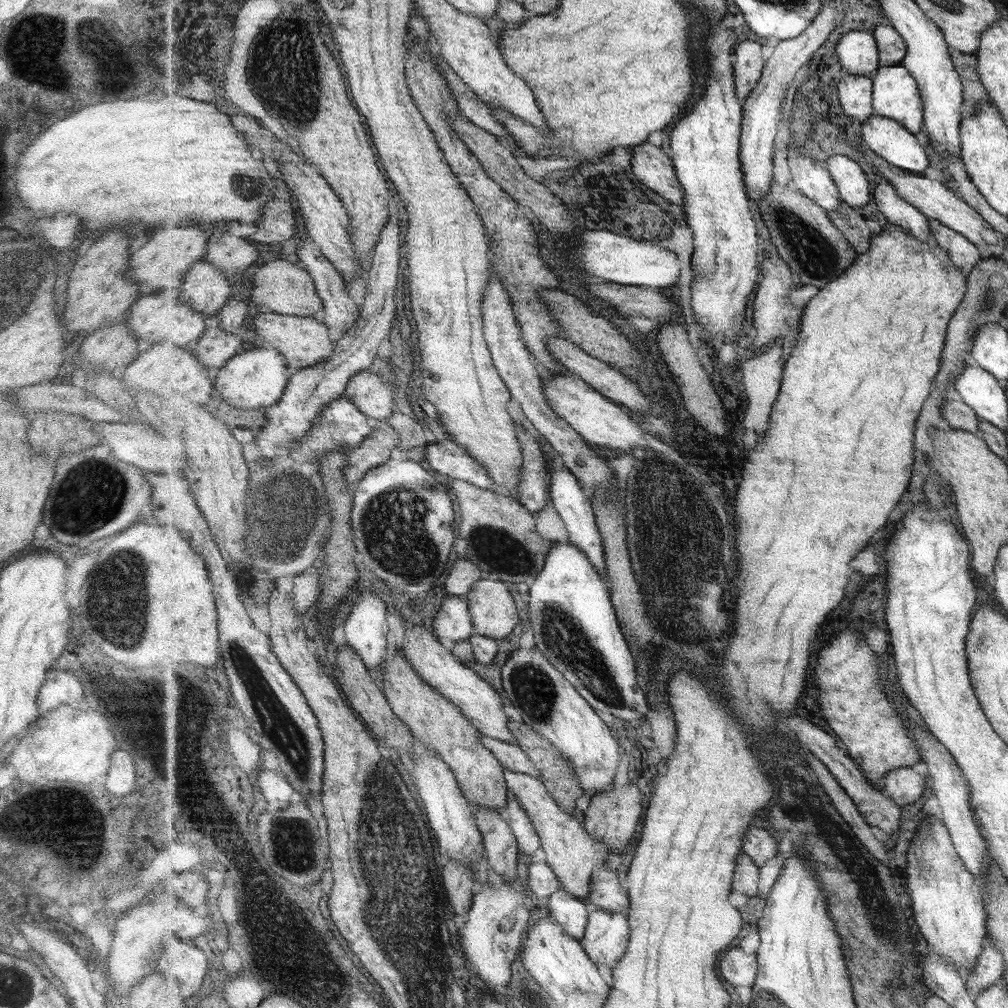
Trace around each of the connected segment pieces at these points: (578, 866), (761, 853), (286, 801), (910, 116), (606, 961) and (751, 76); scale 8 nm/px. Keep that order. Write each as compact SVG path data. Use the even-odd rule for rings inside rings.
M508 769L504 774L509 793L516 796L535 825L537 834L542 840L546 863L559 877L566 891L585 900L591 892L593 871L597 866L604 866L607 857L611 856L607 843L591 838L584 821L579 822L571 816L570 811L559 806L539 777Z
M751 825L743 837L742 852L754 858L761 867L779 854L777 846L779 839L774 832Z
M264 768L259 772L257 784L269 802L270 808L284 809L297 799L297 790L287 778L281 778L275 770Z
M901 64L882 66L873 77L876 114L903 123L911 133L921 136L924 102L916 78Z
M591 909L586 933L580 940L589 958L611 970L625 957L631 929L627 915L608 910Z
M747 40L738 44L734 50L734 77L736 94L740 100L746 100L751 91L760 84L767 61L761 56L763 45Z

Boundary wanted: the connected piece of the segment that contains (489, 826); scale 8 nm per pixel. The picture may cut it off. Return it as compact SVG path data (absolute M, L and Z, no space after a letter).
M482 806L475 809L476 821L482 835L484 836L484 855L488 859L490 866L495 874L504 878L504 880L518 880L517 864L519 864L519 849L517 837L511 833L512 828L508 823L507 815L504 812L496 812L494 808Z

